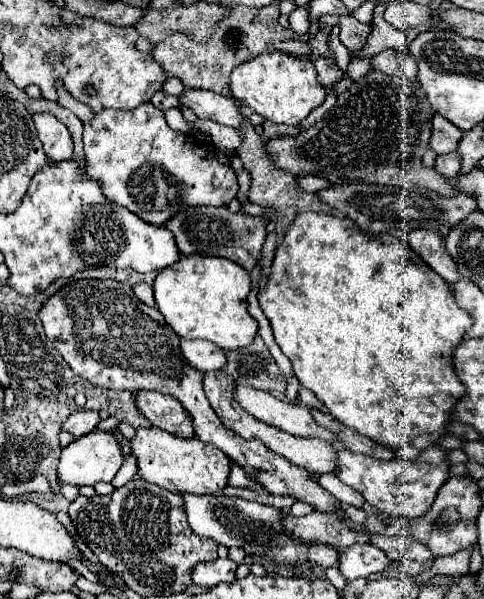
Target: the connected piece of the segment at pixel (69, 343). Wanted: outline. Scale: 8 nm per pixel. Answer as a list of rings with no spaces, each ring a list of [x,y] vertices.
[[[113,279],[71,281],[41,305],[39,319],[47,339],[69,363],[75,375],[97,387],[127,391],[153,389],[175,397],[191,415],[195,435],[205,443],[213,443],[233,461],[237,461],[245,469],[247,477],[261,483],[269,493],[289,495],[297,501],[305,501],[315,511],[339,515],[349,529],[367,533],[363,525],[353,523],[341,511],[339,501],[325,491],[309,471],[289,463],[281,455],[271,453],[267,447],[263,447],[263,443],[247,441],[235,431],[223,427],[203,393],[203,373],[193,371],[193,367],[183,359],[179,351],[179,337],[165,323],[159,309],[141,303],[129,283],[117,283]]]

